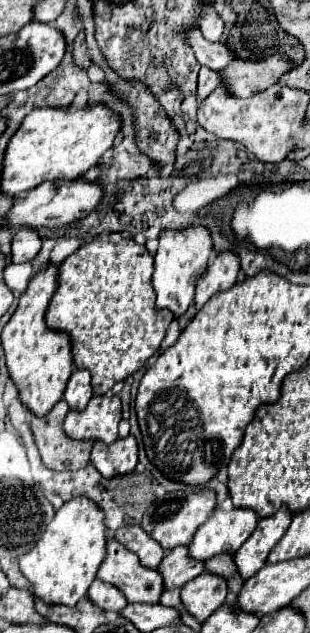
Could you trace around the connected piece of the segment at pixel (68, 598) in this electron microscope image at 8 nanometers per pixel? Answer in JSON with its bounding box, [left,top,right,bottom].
[19,497,105,605]

